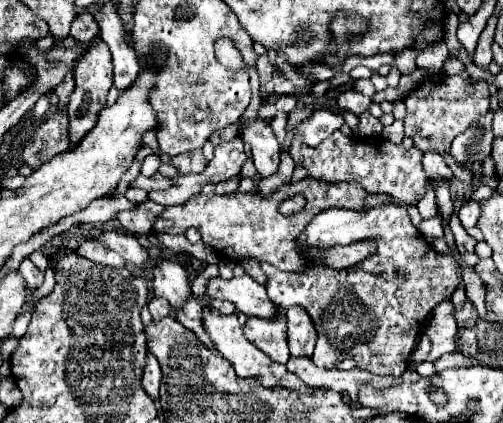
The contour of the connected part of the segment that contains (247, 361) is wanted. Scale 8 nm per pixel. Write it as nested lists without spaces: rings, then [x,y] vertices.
[[[204,307],[204,325],[208,329],[208,335],[212,337],[212,341],[216,341],[216,349],[222,353],[222,357],[226,361],[232,363],[234,371],[238,377],[248,379],[254,377],[262,383],[262,387],[266,389],[274,389],[274,387],[284,387],[288,391],[296,391],[300,389],[300,379],[296,375],[292,375],[286,365],[276,365],[270,357],[266,357],[264,351],[256,349],[256,345],[252,345],[246,337],[244,337],[244,327],[238,323],[238,317],[232,315],[222,315],[222,313],[208,313],[208,307]]]

